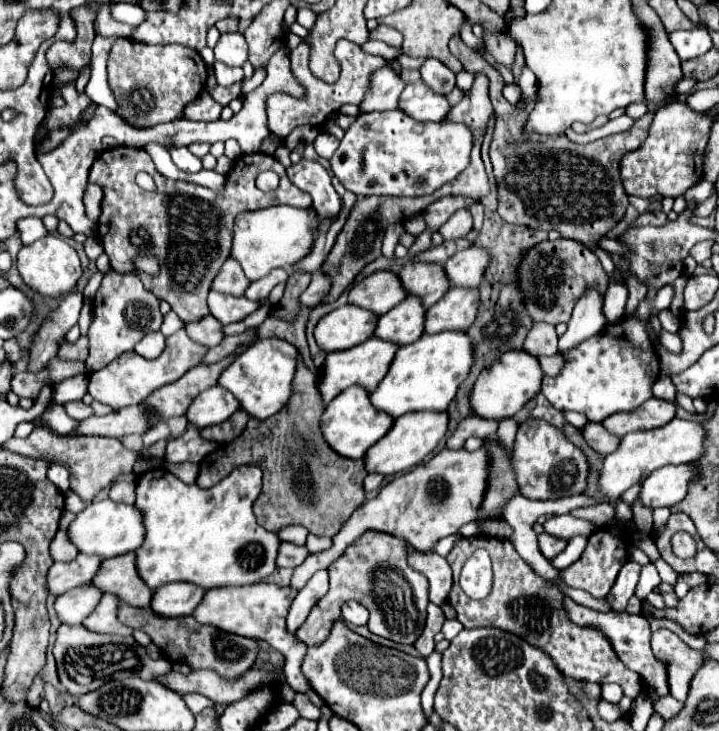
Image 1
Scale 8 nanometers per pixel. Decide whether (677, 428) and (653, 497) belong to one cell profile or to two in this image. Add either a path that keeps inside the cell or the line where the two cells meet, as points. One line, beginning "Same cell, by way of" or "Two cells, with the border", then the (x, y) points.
Two cells, with the border (642, 482), (644, 482), (654, 471), (656, 471), (656, 469), (661, 469), (666, 465), (681, 465), (695, 462)

